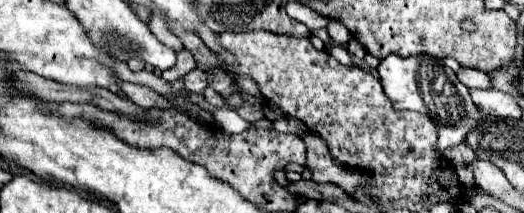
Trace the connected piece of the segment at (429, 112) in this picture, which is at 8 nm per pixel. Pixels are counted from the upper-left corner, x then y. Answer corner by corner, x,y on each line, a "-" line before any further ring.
391,54
379,64
377,70
381,76
383,90
391,98
397,110
415,110
435,120
435,126
439,128
439,148
441,150
465,142
467,132
471,132
471,128
479,124
481,110
473,104
469,88
459,82
455,72
447,68
443,60
433,58
433,56
399,58

